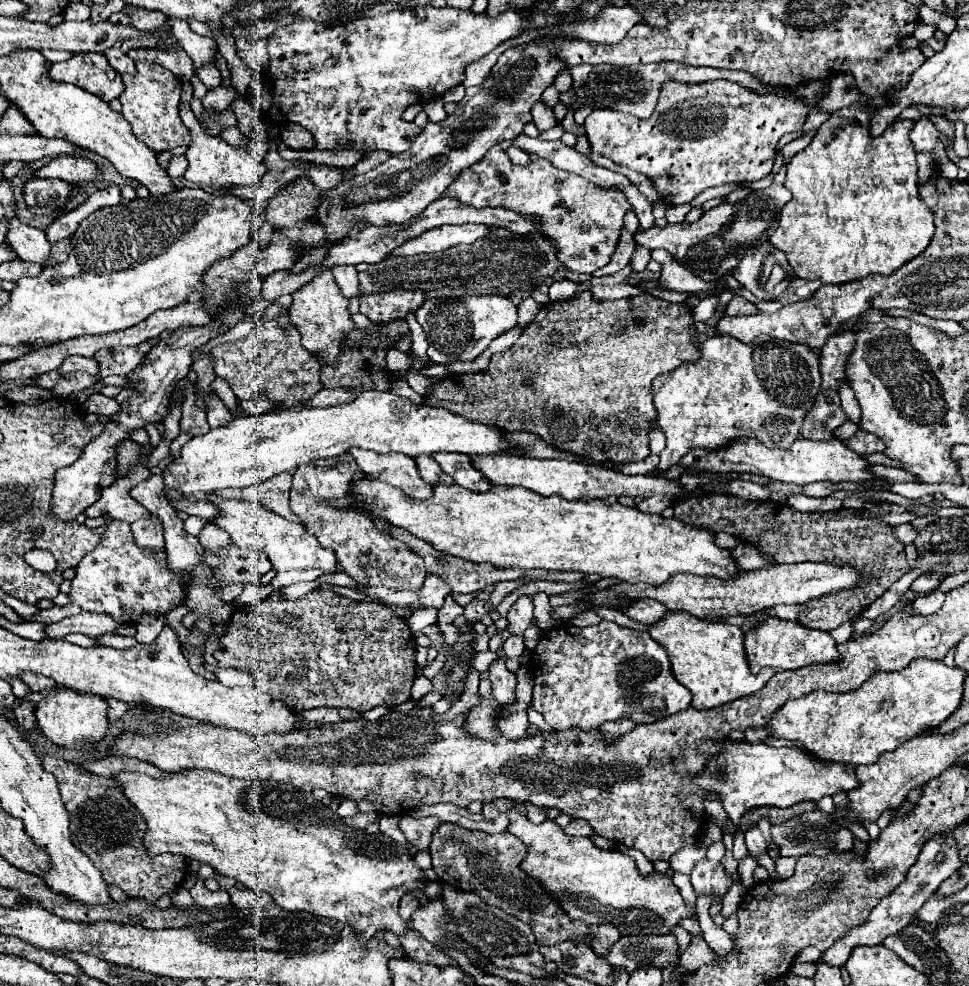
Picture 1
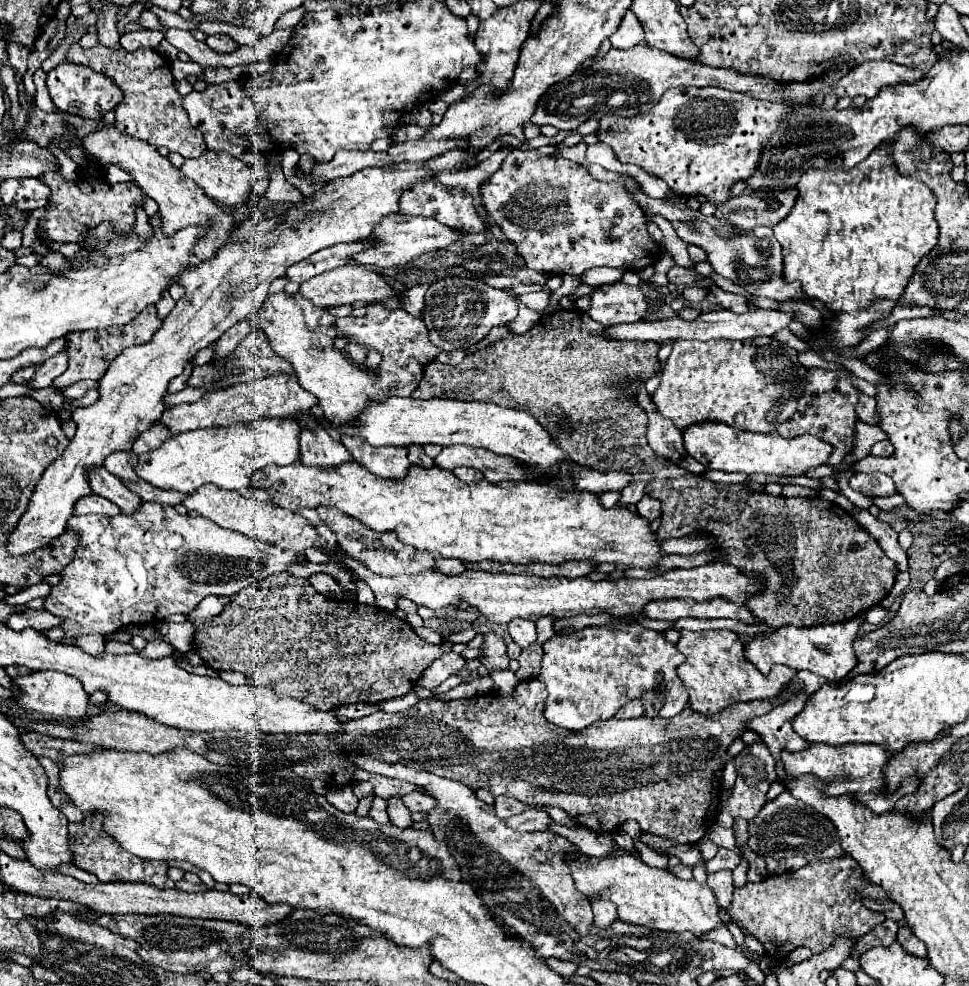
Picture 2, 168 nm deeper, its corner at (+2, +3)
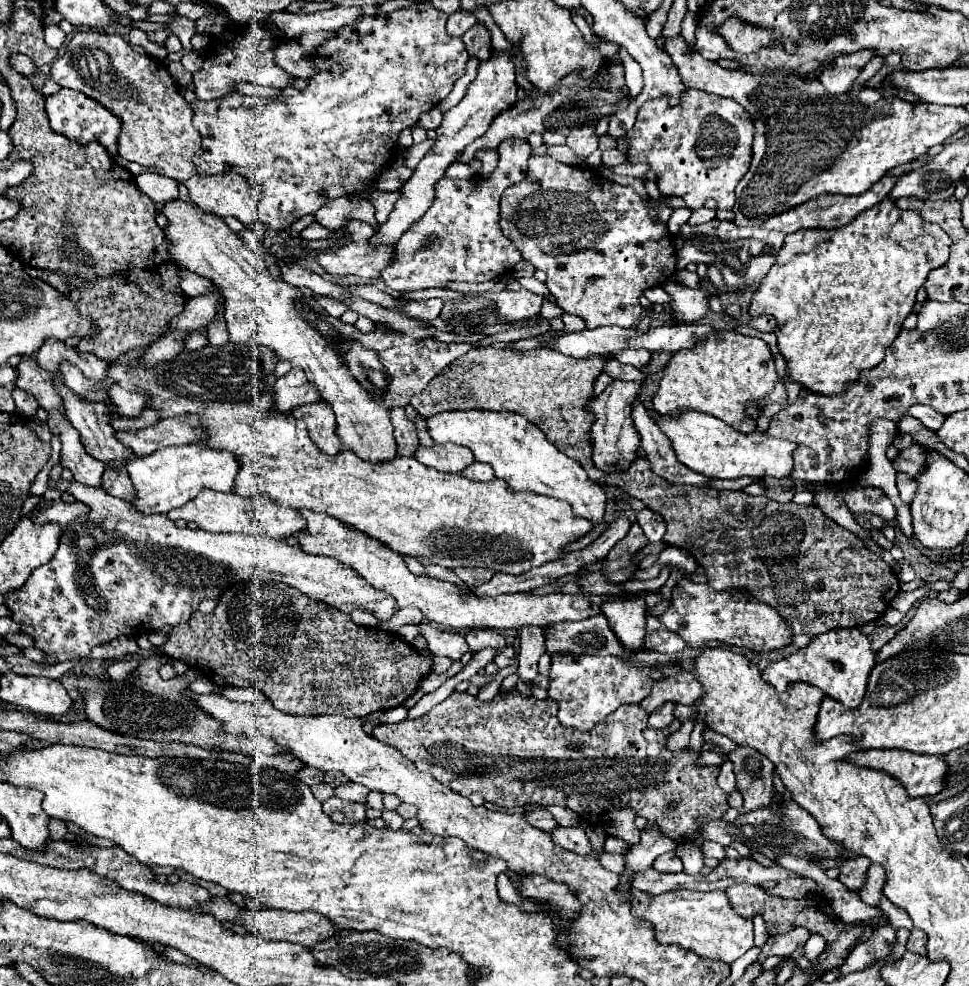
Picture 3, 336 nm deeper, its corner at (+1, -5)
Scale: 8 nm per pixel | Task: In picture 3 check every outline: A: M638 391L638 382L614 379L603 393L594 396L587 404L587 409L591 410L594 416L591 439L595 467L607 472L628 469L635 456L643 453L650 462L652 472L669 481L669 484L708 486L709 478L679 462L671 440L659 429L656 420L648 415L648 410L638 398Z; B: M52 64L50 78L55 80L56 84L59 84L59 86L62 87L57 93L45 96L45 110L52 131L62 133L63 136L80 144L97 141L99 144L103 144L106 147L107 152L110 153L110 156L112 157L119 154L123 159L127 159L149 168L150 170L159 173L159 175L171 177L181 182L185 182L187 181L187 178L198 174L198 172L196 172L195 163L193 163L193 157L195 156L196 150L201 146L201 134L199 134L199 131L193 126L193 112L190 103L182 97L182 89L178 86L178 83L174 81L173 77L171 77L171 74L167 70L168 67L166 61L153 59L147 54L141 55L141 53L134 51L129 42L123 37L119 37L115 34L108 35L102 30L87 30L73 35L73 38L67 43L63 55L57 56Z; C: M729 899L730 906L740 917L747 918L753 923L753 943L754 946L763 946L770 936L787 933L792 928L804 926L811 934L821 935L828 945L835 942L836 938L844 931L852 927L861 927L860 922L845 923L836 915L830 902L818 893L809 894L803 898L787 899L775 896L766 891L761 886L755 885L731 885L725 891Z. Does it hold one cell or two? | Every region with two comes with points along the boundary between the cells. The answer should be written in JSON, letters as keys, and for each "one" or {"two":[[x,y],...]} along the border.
{"A":{"two":[[638,398],[631,405],[630,414],[632,424],[640,439],[639,450],[641,452]]},"B":{"two":[[62,88],[84,92],[119,119],[121,122],[116,139],[118,153]]},"C":{"two":[[751,920],[758,914],[762,918],[769,936]]}}

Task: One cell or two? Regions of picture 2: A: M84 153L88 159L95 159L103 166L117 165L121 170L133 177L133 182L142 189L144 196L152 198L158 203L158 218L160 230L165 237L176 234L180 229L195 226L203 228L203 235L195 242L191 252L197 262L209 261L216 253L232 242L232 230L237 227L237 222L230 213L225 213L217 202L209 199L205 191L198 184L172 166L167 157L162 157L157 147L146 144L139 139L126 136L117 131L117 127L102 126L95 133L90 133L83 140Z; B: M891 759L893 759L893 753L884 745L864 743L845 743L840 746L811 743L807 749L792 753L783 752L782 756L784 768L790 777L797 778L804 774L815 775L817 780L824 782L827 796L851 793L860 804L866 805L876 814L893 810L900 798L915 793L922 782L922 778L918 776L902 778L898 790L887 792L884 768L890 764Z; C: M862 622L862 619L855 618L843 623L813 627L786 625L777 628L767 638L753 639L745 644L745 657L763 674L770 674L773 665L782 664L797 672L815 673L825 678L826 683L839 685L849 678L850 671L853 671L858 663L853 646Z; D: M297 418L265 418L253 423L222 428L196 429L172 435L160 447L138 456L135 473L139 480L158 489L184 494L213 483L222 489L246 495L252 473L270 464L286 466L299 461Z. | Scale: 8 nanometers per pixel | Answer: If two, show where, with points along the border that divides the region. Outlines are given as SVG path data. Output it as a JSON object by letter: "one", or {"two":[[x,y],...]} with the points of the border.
{"A":"one","B":"one","C":"one","D":"one"}

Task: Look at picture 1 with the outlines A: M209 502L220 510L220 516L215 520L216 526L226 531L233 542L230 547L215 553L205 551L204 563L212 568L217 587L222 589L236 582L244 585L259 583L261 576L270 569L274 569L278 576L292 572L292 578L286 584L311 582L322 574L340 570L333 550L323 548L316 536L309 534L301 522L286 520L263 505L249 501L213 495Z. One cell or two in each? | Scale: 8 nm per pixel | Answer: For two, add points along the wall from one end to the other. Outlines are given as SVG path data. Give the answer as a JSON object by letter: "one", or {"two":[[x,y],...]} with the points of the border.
{"A":{"two":[[233,545],[263,551],[267,555],[271,568]]}}

